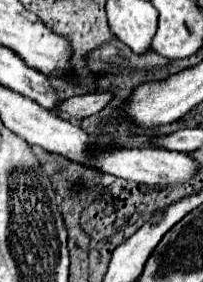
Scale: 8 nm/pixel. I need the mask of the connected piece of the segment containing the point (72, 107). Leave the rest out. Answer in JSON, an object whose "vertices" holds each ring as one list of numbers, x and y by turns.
{"vertices":[[90,93,90,95,70,97,60,103,60,113,64,117,74,117,80,121,84,117,90,117,90,115,102,111,112,99,114,99,112,93]]}

